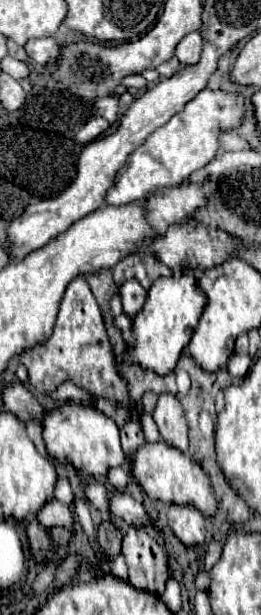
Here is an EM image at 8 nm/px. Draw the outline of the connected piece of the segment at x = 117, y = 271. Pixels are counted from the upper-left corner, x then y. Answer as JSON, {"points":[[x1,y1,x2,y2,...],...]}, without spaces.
{"points":[[143,251,127,255,113,267,113,279,117,287,123,285,127,279,139,279,139,283,143,283,143,287,149,289,157,277,167,277,167,275,171,275,171,269,165,263,161,263,157,257,147,255]]}

